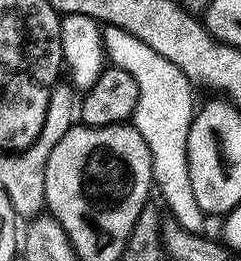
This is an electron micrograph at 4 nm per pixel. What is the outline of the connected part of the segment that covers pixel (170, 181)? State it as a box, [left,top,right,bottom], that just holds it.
[102,24,207,232]

